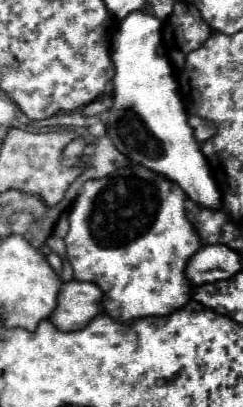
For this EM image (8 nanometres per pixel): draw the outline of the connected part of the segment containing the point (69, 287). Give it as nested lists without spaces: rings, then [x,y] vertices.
[[[67,281],[57,295],[57,307],[49,321],[59,331],[77,331],[89,323],[89,319],[101,313],[101,291],[95,283]]]

